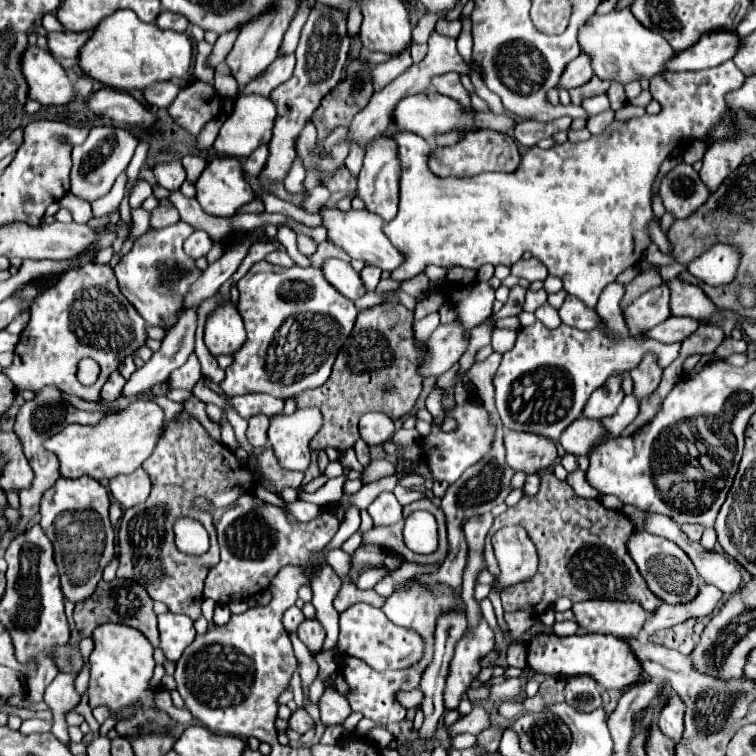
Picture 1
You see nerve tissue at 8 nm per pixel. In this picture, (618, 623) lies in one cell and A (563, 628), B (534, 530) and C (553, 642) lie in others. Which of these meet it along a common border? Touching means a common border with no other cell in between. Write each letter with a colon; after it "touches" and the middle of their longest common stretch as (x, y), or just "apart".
A: touches (578, 624)
B: touches (616, 600)
C: touches (603, 633)

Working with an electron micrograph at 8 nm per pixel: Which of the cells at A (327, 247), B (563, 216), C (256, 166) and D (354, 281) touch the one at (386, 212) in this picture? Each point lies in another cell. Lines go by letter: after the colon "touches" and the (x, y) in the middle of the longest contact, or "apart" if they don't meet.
A: apart
B: touches (398, 175)
C: apart
D: apart

